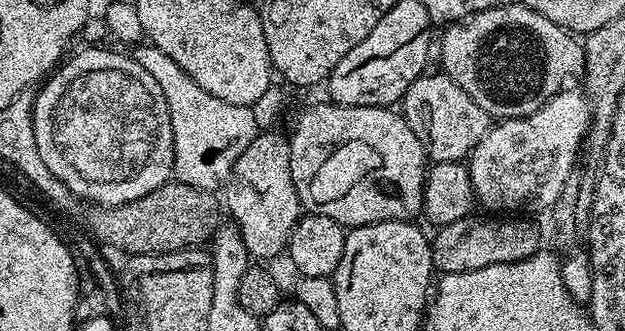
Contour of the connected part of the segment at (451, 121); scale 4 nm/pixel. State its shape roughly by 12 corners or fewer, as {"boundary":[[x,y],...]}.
{"boundary":[[445,72],[400,103],[431,163],[462,162],[491,116]]}

